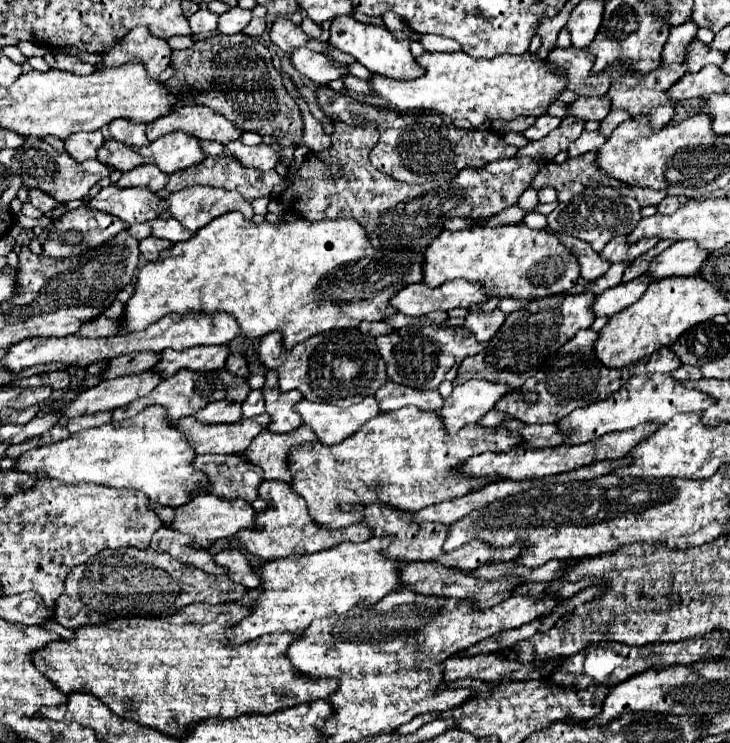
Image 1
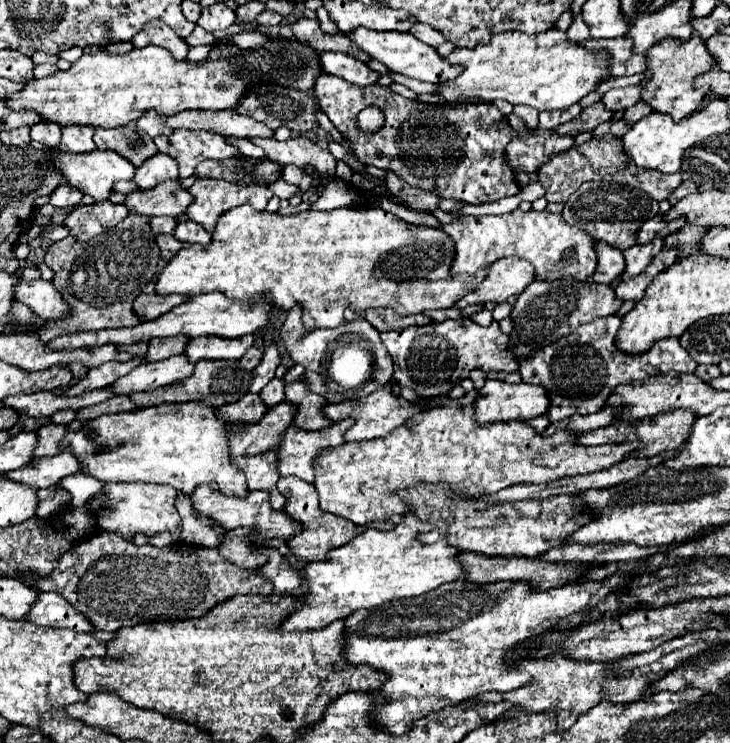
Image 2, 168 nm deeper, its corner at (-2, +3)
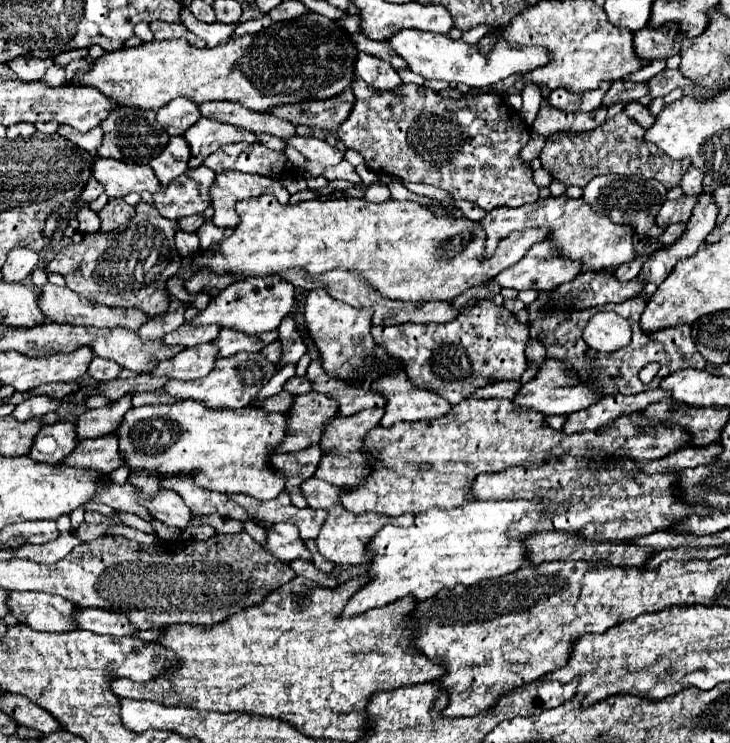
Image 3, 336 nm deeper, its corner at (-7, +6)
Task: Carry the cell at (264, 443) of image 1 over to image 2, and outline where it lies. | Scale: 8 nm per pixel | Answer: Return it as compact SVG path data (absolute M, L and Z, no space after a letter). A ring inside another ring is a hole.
M344 419L322 431L304 431L290 427L280 449L276 451L280 475L294 475L306 483L314 483L314 457L326 447L336 447L344 443L344 433L352 425L352 419Z

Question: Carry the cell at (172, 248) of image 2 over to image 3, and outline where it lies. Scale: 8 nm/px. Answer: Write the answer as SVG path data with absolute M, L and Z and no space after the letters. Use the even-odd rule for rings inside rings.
M179 230L175 234L175 246L181 256L191 256L199 250L199 238L195 234L187 234L187 232Z

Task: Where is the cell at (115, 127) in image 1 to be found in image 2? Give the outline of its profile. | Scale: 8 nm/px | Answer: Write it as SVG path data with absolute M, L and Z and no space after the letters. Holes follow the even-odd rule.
M148 111L144 117L140 117L140 119L136 121L136 129L138 129L138 133L148 133L150 137L174 133L174 129L170 129L170 127L166 125L164 115L160 115L160 113L156 113L156 111Z

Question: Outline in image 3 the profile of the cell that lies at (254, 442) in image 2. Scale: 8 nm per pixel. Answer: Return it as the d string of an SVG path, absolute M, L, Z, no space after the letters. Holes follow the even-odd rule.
M319 392L295 396L295 402L287 412L287 434L275 452L297 452L315 446L321 438L323 424L333 416L337 416L333 398Z

